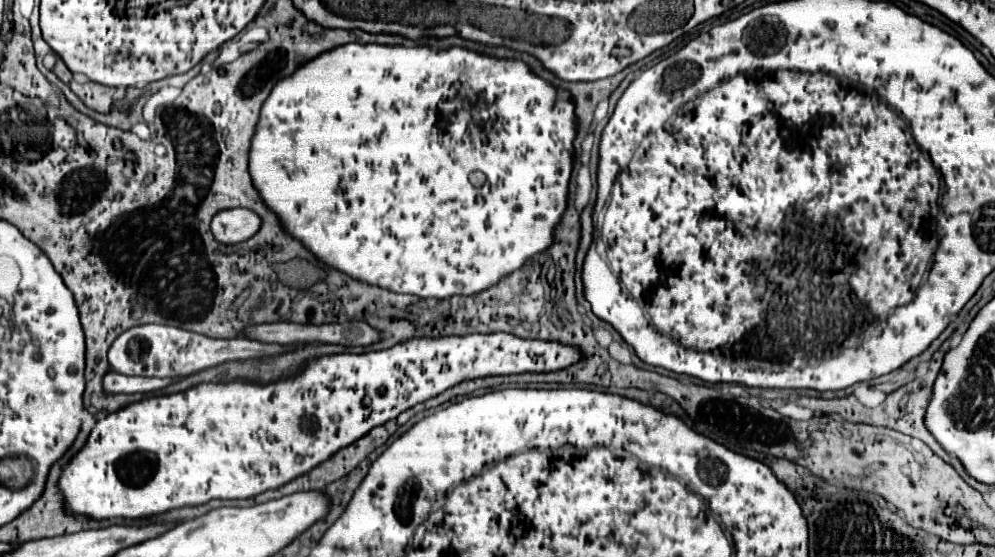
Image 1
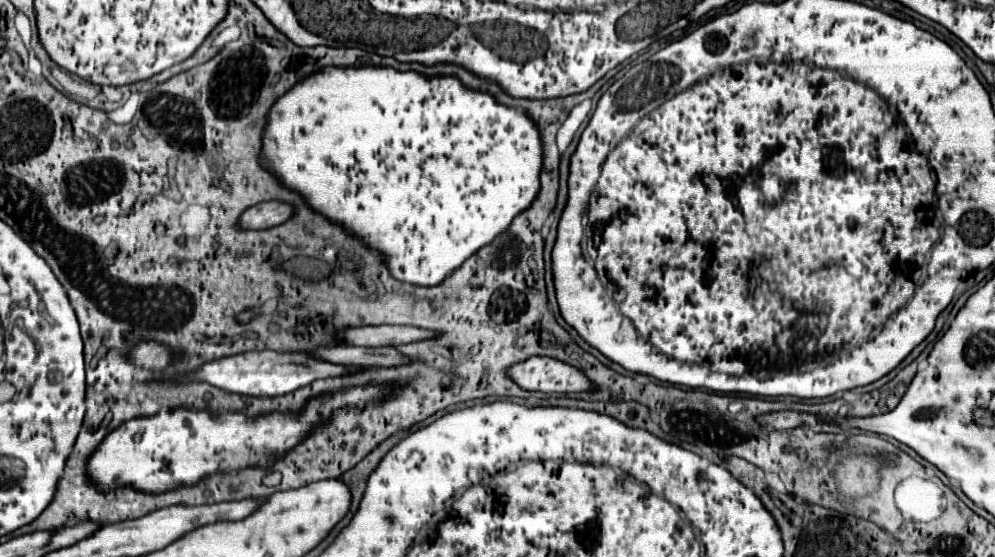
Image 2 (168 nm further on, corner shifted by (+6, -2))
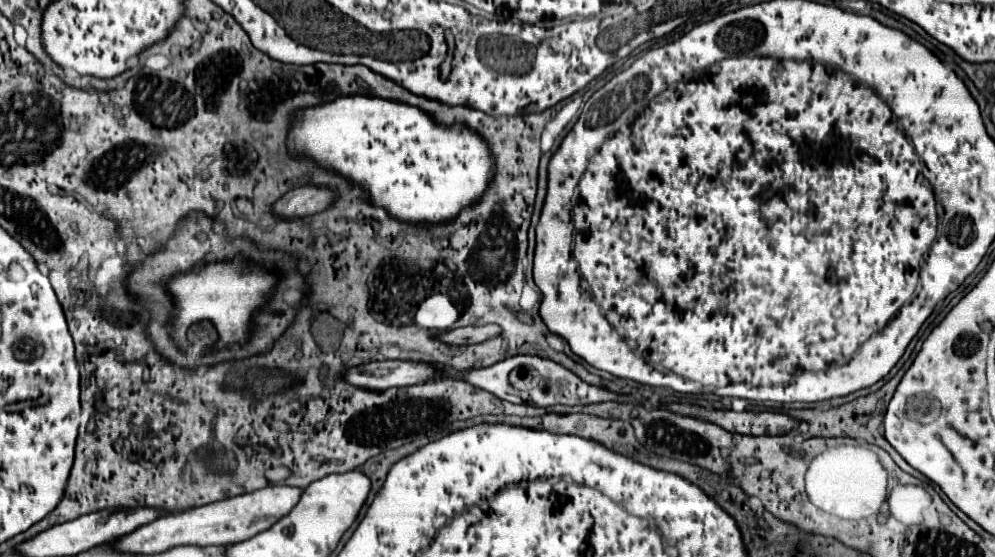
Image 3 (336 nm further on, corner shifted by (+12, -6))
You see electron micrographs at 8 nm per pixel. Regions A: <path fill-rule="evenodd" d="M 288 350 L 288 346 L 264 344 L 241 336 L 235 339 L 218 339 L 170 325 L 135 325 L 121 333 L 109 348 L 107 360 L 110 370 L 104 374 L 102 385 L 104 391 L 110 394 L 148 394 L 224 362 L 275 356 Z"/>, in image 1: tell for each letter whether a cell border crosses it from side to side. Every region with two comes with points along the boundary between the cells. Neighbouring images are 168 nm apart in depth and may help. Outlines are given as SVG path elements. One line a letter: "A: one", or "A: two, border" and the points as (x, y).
A: two, border (110, 370), (127, 375), (157, 378), (169, 377), (176, 380)

